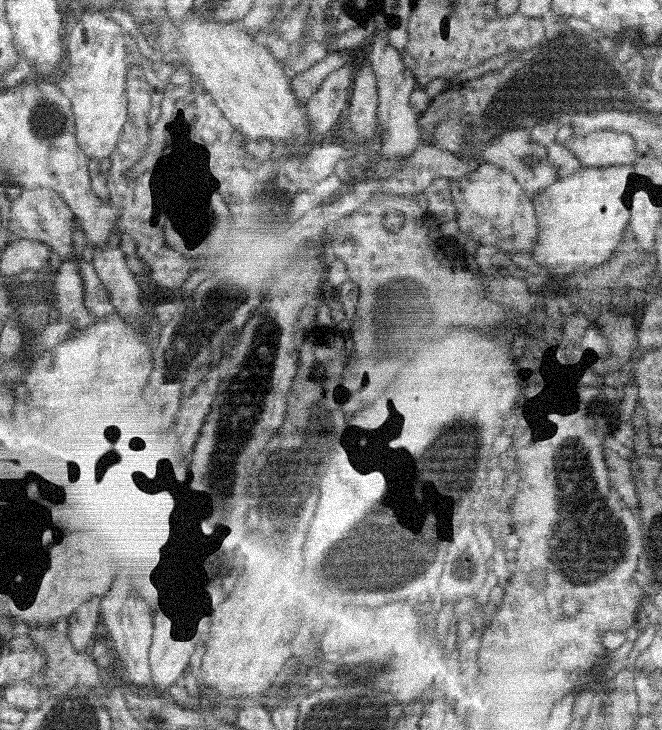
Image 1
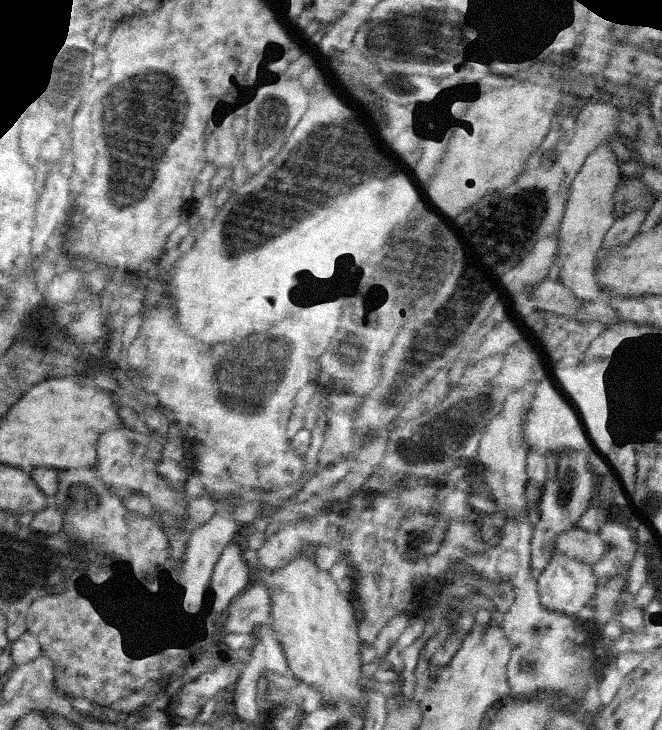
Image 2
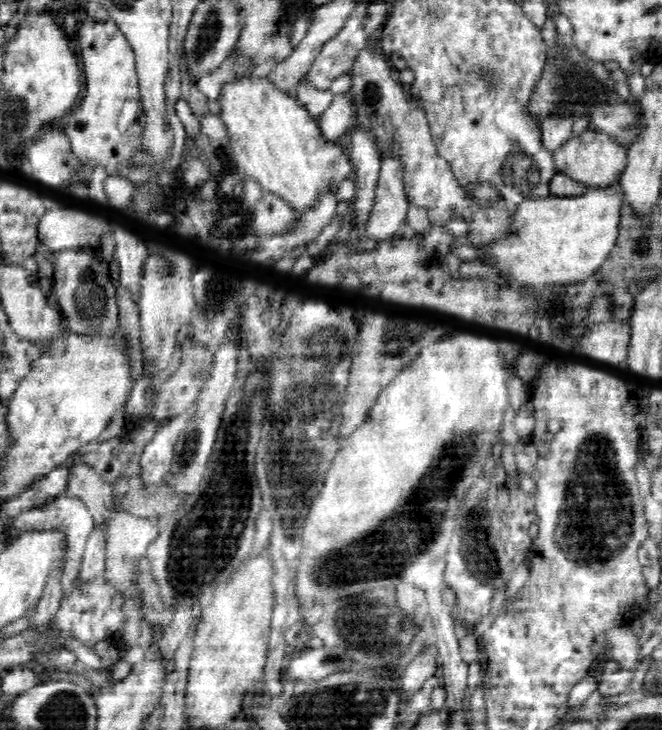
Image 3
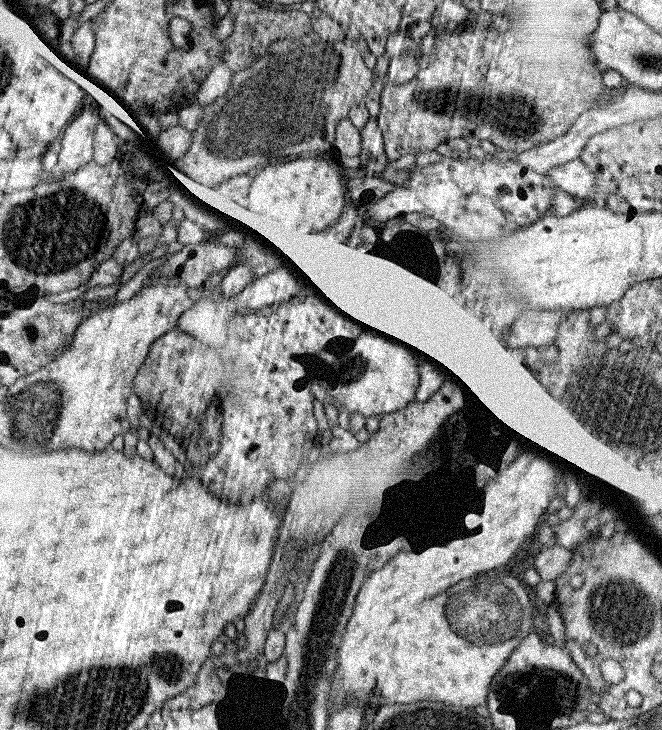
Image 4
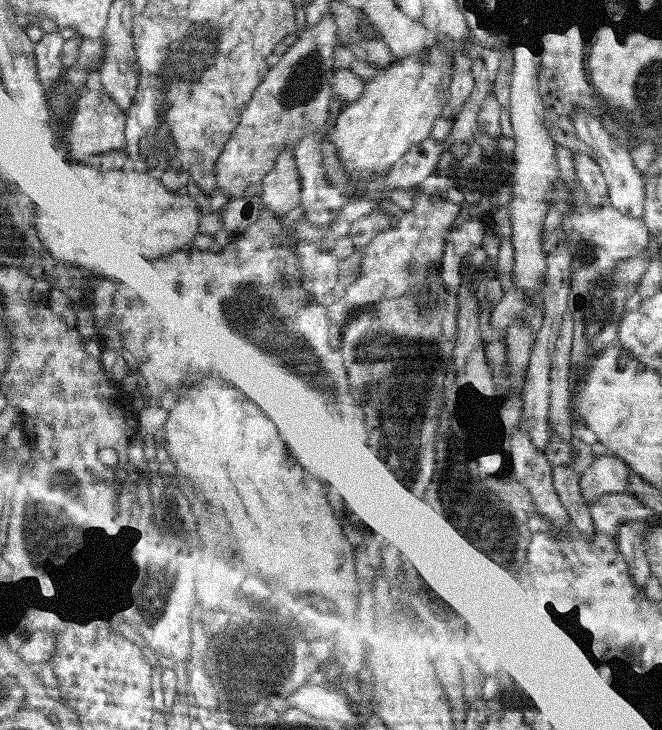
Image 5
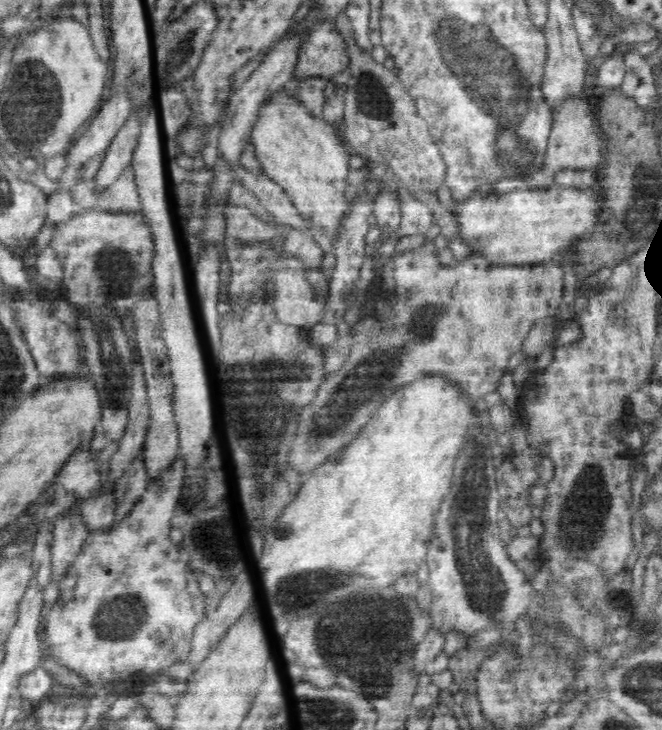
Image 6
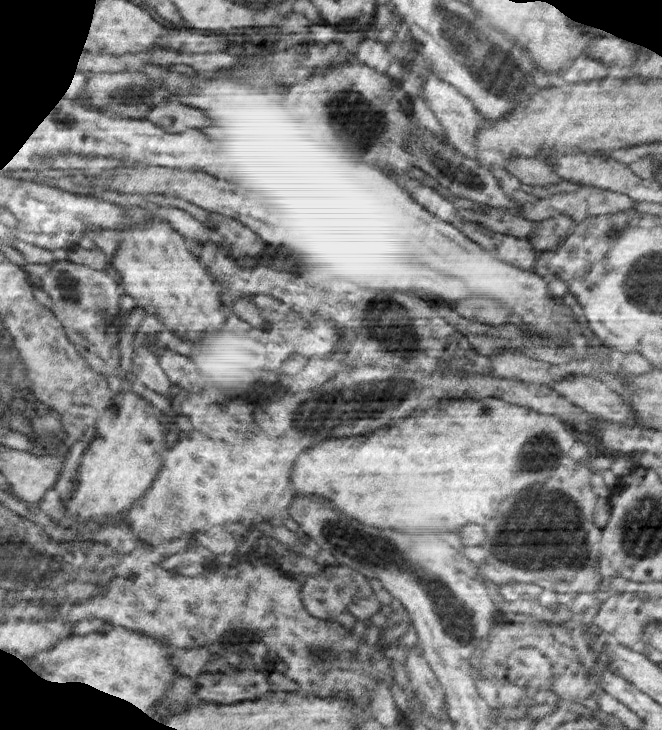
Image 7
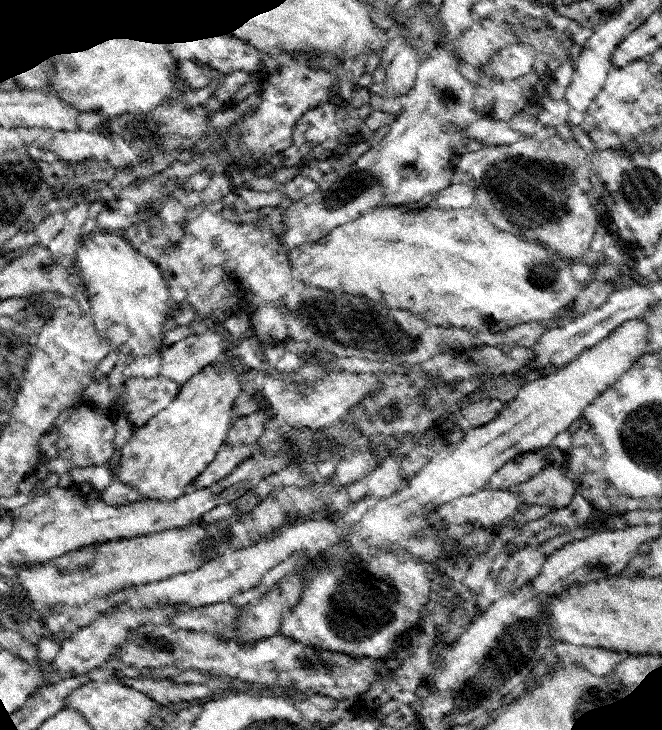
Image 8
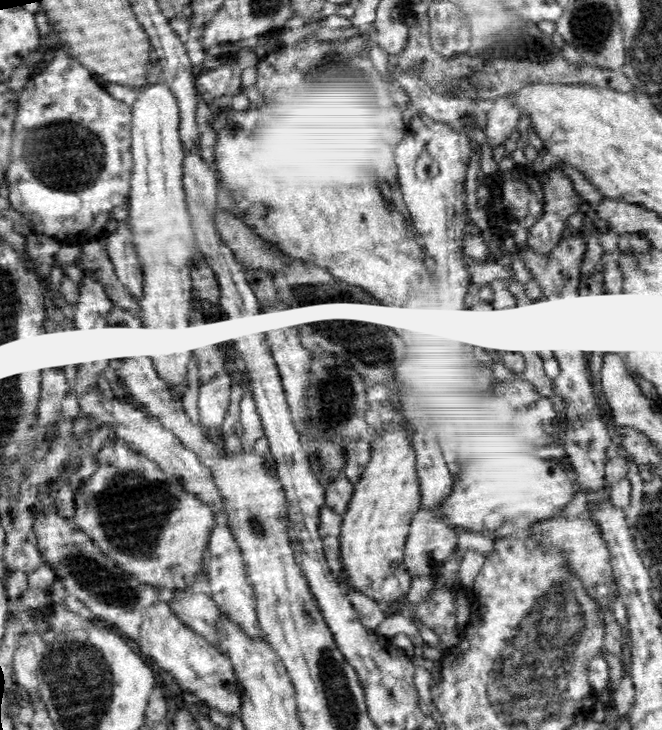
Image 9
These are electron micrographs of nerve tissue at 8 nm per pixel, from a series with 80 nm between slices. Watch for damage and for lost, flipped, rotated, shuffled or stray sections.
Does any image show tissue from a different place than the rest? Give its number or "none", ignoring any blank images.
4

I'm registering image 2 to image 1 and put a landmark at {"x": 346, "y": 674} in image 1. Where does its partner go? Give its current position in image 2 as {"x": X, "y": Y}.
{"x": 399, "y": 83}

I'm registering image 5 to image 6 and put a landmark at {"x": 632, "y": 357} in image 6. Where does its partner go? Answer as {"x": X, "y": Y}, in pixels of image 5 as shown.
{"x": 22, "y": 369}

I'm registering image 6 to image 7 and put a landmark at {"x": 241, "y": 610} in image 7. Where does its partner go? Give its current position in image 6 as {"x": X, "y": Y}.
{"x": 586, "y": 400}

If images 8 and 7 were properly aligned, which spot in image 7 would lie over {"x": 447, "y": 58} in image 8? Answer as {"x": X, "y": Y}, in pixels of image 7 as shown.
{"x": 455, "y": 669}

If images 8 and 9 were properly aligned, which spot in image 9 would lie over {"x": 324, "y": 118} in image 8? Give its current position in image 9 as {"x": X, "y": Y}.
{"x": 521, "y": 190}

